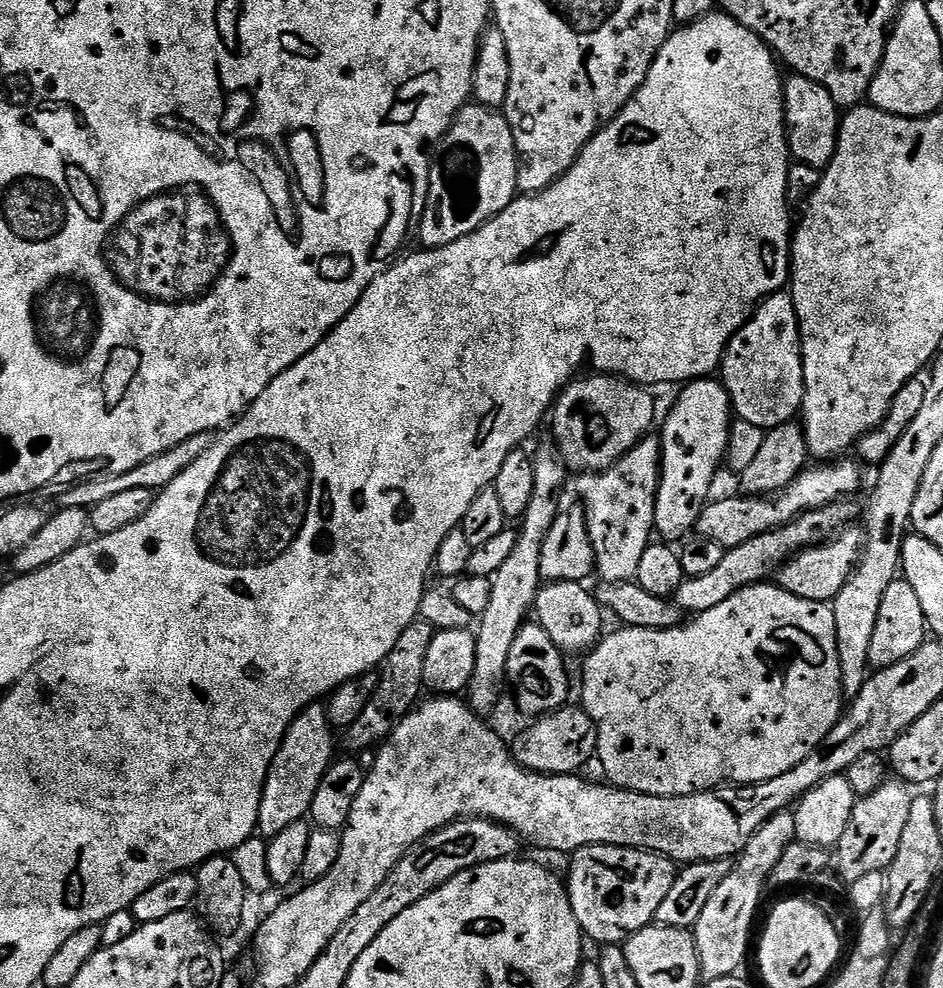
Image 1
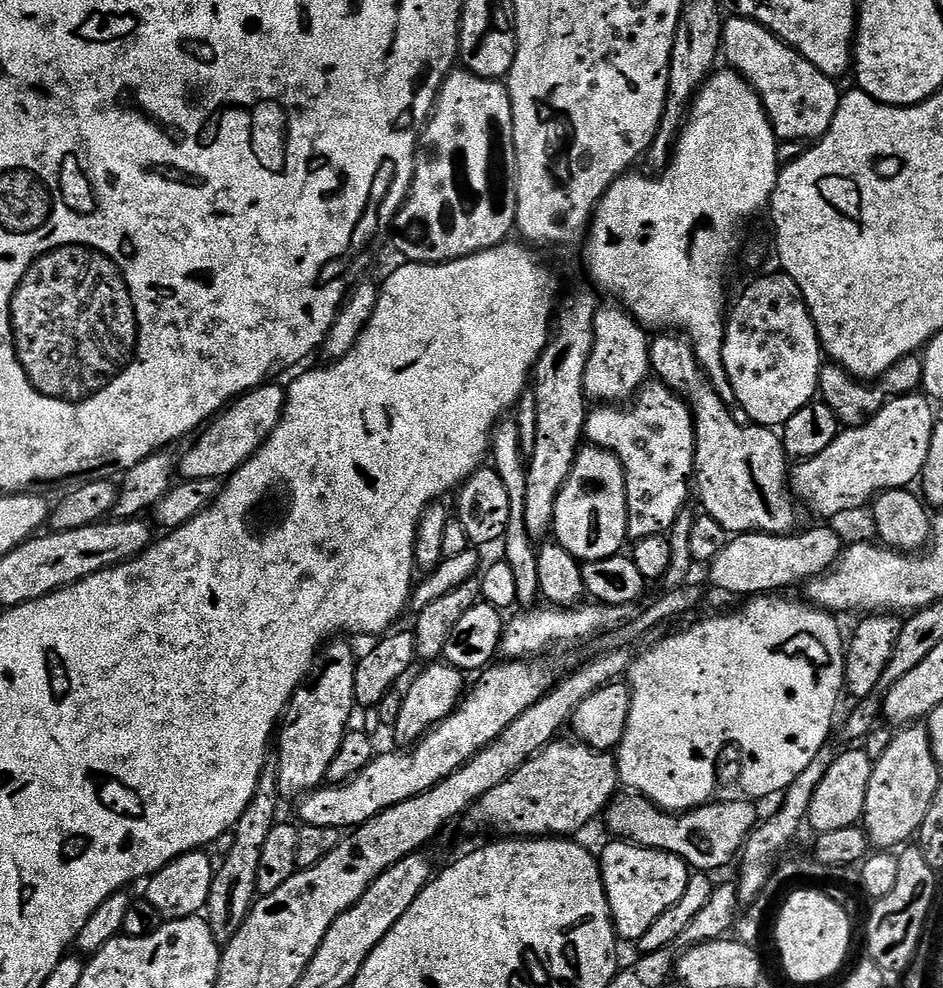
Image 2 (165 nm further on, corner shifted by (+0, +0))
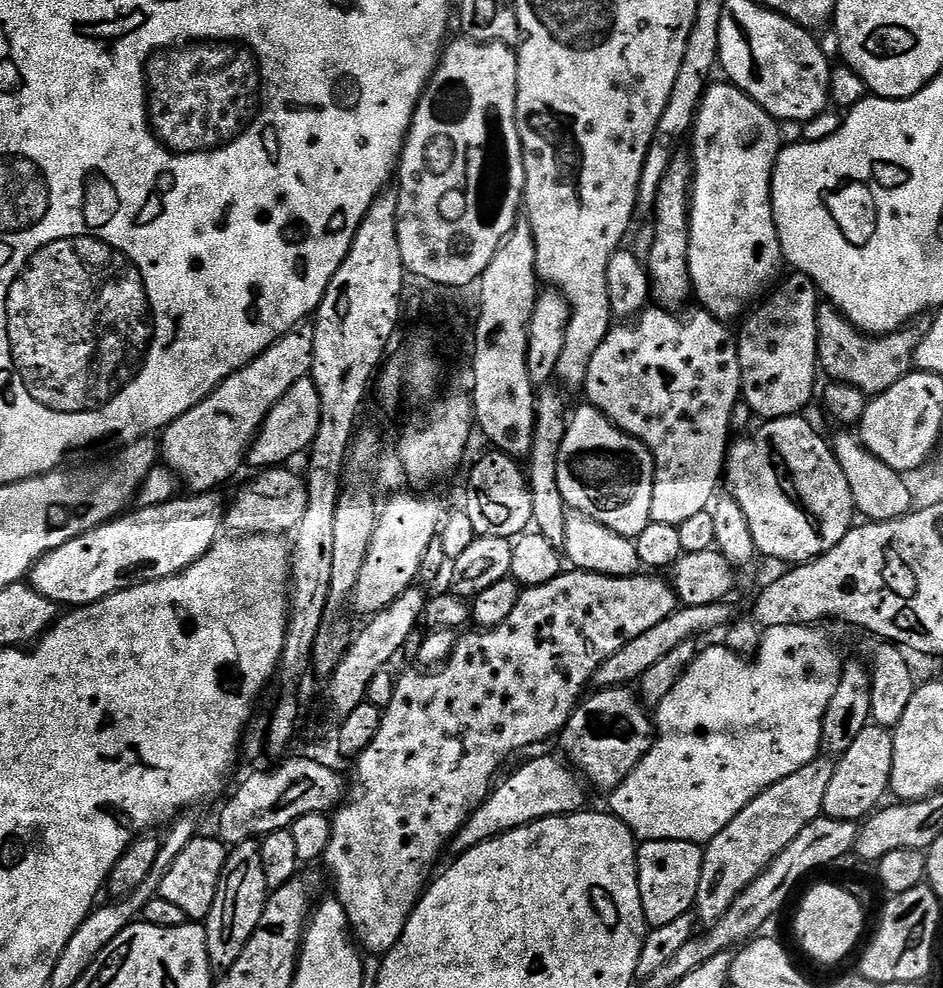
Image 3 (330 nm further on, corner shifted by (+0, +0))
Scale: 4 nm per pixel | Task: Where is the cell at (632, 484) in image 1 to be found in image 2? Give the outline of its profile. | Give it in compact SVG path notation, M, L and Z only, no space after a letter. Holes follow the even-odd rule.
M649 382L640 389L638 395L627 406L596 406L591 409L584 423L584 440L589 445L604 448L612 452L622 462L624 473L626 474L626 492L628 498L628 538L635 542L642 538L650 538L661 534L671 533L681 512L685 511L688 500L688 488L690 492L690 481L694 476L696 466L696 417L692 415L692 409L689 408L687 400L682 396L670 391L668 387L659 382Z

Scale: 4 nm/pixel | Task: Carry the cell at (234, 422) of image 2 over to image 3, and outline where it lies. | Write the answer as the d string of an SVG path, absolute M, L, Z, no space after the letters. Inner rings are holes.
M310 376L299 379L287 391L287 394L271 408L256 436L251 448L248 449L246 462L255 470L267 470L281 467L288 460L305 453L312 445L318 432L318 422L321 421L321 399L318 398L317 387Z

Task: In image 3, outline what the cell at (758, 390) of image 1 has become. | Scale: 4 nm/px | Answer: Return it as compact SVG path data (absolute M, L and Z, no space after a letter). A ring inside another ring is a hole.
M808 276L792 277L753 314L743 321L736 340L740 363L742 399L765 421L803 413L816 388L818 322L816 284Z

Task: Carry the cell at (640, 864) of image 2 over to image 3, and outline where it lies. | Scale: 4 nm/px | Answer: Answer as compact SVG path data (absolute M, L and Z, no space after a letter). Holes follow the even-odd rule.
M646 840L637 847L638 890L644 916L652 928L666 926L695 909L703 861L704 848L694 842Z

